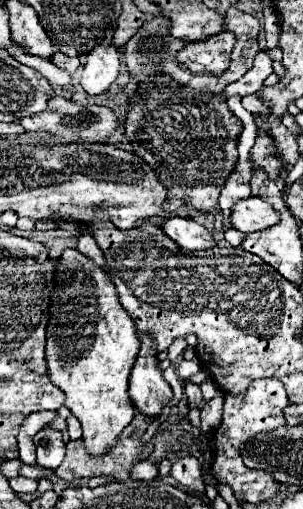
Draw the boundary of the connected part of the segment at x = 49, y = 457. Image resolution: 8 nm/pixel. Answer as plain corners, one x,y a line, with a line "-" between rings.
47,427
41,429
35,435
35,447
37,447
37,463
47,469
57,469
59,463
65,457
65,443
59,431

